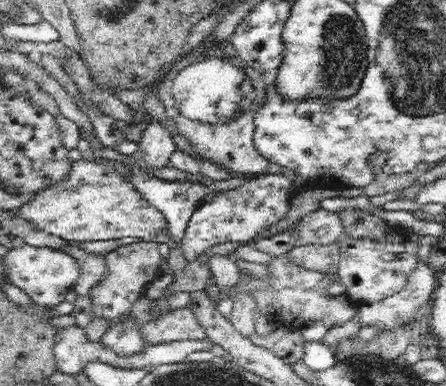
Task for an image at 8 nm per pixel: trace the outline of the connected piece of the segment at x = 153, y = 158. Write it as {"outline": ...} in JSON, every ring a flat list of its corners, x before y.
{"outline":[[147,121,142,130,139,149,143,152,143,164,146,168,157,172,165,166,170,166,171,155,176,148,167,130,160,128,160,124,155,121]]}

